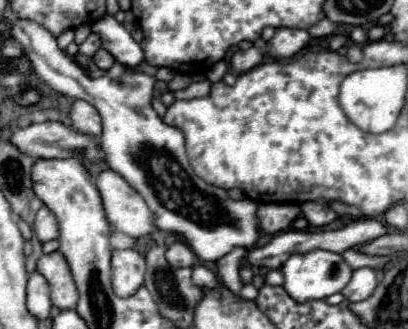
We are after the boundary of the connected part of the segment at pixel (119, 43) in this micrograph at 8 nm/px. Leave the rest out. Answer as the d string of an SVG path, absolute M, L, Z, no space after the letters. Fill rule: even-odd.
M103 16L95 24L91 24L91 30L99 34L101 48L105 48L119 64L133 68L139 62L143 62L141 46L133 40L127 28L119 24L113 16Z

